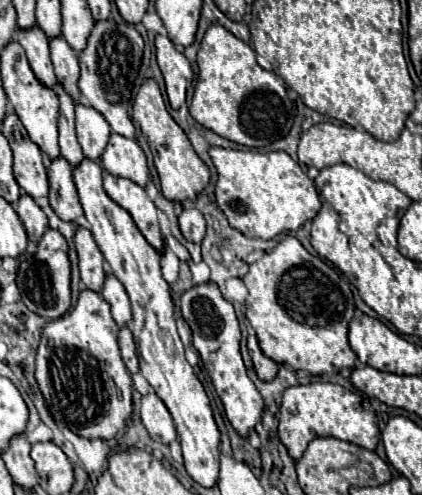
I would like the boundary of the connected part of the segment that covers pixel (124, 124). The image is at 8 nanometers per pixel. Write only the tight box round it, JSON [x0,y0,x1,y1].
[78,19,144,137]

